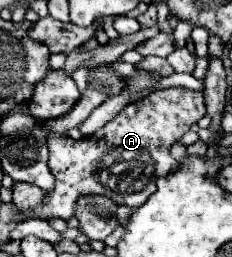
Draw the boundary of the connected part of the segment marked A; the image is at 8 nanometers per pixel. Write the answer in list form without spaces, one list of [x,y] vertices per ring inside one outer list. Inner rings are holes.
[[[170,87],[164,91],[154,91],[142,101],[134,105],[126,105],[106,127],[98,129],[92,137],[86,139],[70,139],[64,133],[50,133],[48,135],[48,147],[50,147],[50,159],[48,167],[50,173],[54,175],[54,189],[46,193],[44,203],[32,211],[22,211],[18,209],[18,221],[26,221],[32,217],[40,219],[70,219],[72,209],[76,207],[76,197],[84,193],[106,193],[116,201],[116,205],[128,205],[130,209],[138,207],[144,203],[154,191],[156,191],[156,179],[175,172],[179,163],[172,159],[170,147],[182,139],[182,135],[200,119],[206,115],[206,105],[204,97],[200,91],[190,91],[184,87]]]

